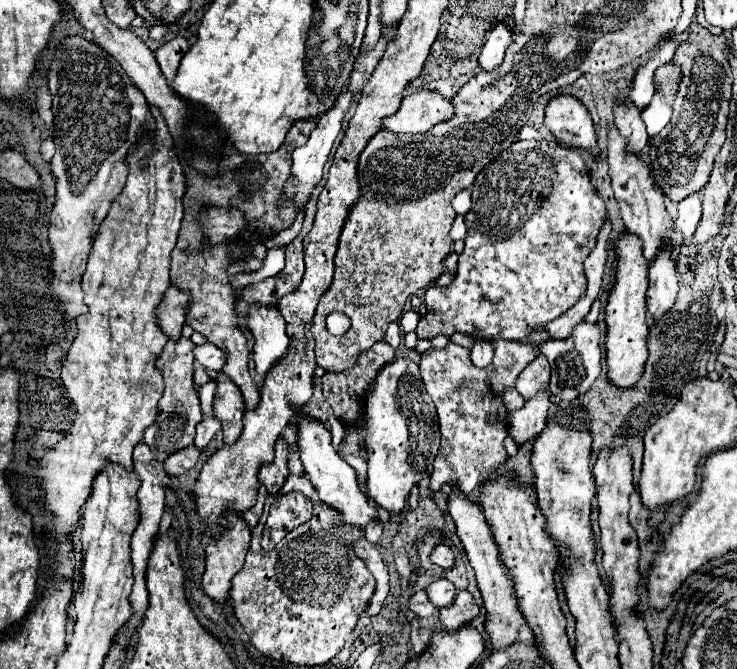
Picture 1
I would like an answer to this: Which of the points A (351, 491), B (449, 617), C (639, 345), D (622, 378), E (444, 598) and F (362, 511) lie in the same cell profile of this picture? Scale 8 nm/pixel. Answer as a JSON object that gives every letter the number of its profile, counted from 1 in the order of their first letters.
{"A":1,"B":2,"C":3,"D":3,"E":4,"F":1}

